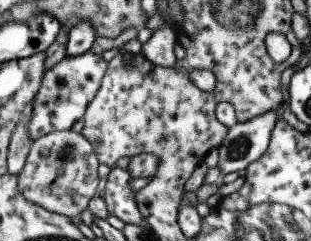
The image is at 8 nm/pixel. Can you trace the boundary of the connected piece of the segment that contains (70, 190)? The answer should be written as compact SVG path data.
M68 128L44 135L32 142L22 171L17 174L20 193L28 200L69 218L86 210L99 185L99 161L92 144L82 135Z

